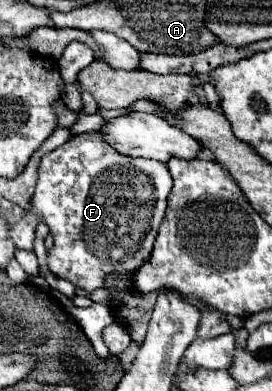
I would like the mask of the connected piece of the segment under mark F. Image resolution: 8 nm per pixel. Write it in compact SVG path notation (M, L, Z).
M96 132L74 136L42 158L32 210L26 214L28 222L38 222L38 218L42 218L54 236L54 248L48 250L46 258L48 268L58 278L70 280L74 286L86 292L102 288L108 272L136 270L142 266L142 262L148 260L158 226L164 220L166 196L172 190L172 176L166 164L120 156L116 150L108 150L108 146L104 146L102 138L98 136L100 134Z

